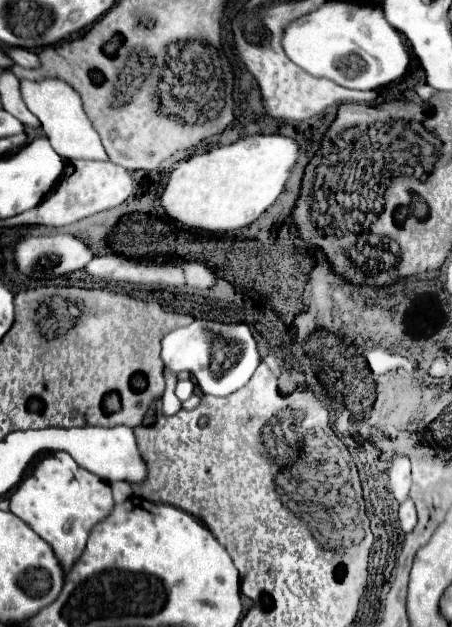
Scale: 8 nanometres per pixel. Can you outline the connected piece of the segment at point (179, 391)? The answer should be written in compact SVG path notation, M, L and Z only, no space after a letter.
M180 380L176 386L176 396L180 402L184 402L186 398L190 398L194 394L194 384L190 380Z

